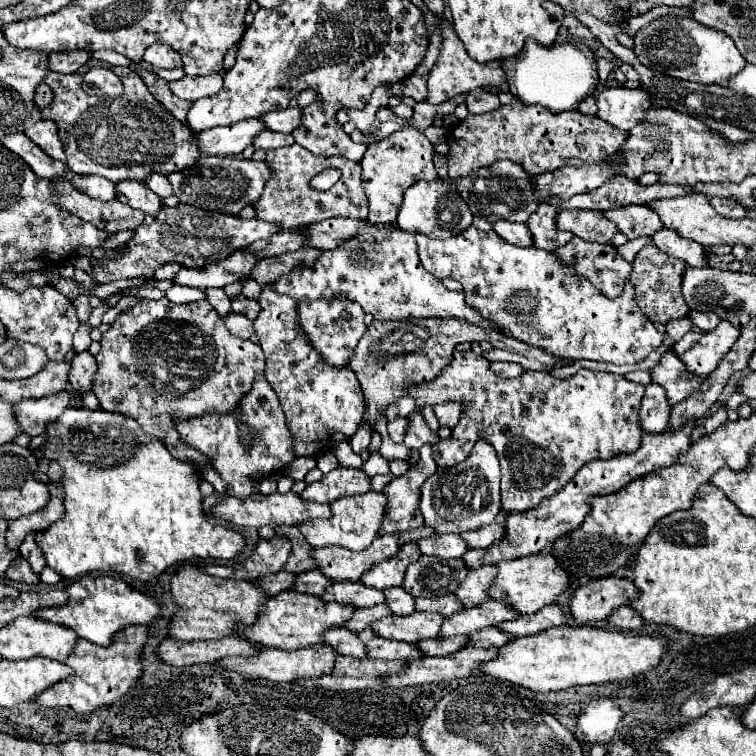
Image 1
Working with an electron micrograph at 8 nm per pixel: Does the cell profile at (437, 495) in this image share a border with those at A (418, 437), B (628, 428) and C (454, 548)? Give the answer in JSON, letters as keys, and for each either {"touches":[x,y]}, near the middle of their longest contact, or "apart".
{"A":"apart","B":{"touches":[497,458]},"C":{"touches":[448,533]}}

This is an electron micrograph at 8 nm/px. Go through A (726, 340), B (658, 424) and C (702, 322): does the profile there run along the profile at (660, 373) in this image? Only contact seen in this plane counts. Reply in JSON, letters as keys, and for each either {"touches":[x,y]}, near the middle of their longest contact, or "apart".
{"A":{"touches":[686,370]},"B":{"touches":[664,389]},"C":"apart"}

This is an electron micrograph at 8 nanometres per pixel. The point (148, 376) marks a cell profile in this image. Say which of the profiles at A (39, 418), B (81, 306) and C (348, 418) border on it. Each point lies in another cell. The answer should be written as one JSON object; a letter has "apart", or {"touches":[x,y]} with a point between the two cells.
{"A":"apart","B":"apart","C":{"touches":[264,357]}}

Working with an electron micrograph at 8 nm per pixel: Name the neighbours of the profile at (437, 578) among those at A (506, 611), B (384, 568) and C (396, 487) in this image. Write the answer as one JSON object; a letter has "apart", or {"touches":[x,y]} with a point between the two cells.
{"A":"apart","B":{"touches":[406,568]},"C":"apart"}

